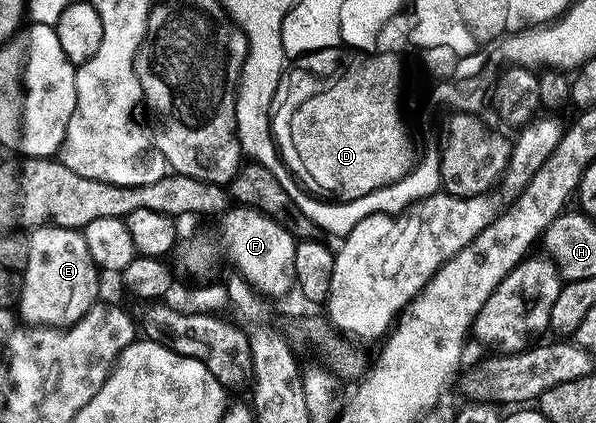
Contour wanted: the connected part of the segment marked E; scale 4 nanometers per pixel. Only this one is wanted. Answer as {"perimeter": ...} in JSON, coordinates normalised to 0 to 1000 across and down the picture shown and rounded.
{"perimeter":[[[76,532],[55,539],[47,563],[47,617],[42,638],[35,643],[35,723],[57,733],[59,766],[99,778],[119,773],[168,707],[168,638],[148,593],[139,548],[121,537]]]}

